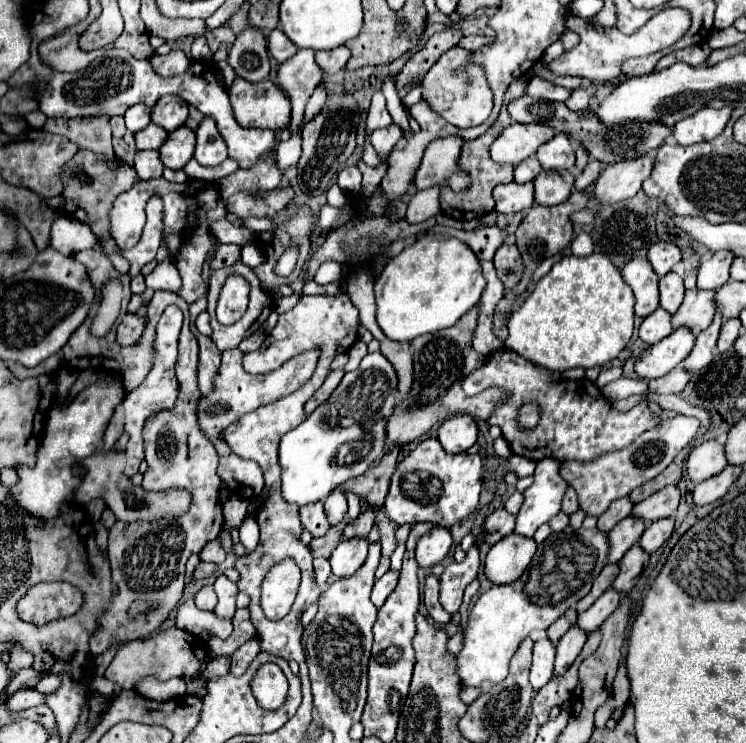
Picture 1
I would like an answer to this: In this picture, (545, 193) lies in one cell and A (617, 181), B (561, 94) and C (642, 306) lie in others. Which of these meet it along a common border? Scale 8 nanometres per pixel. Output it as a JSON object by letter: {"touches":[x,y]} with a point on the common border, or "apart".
{"A":"apart","B":"apart","C":"apart"}

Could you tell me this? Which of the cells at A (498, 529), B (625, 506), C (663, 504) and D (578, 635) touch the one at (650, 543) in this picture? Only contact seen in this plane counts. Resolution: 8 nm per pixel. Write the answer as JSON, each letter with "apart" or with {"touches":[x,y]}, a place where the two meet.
{"A":"apart","B":"apart","C":{"touches":[660,518]},"D":"apart"}

